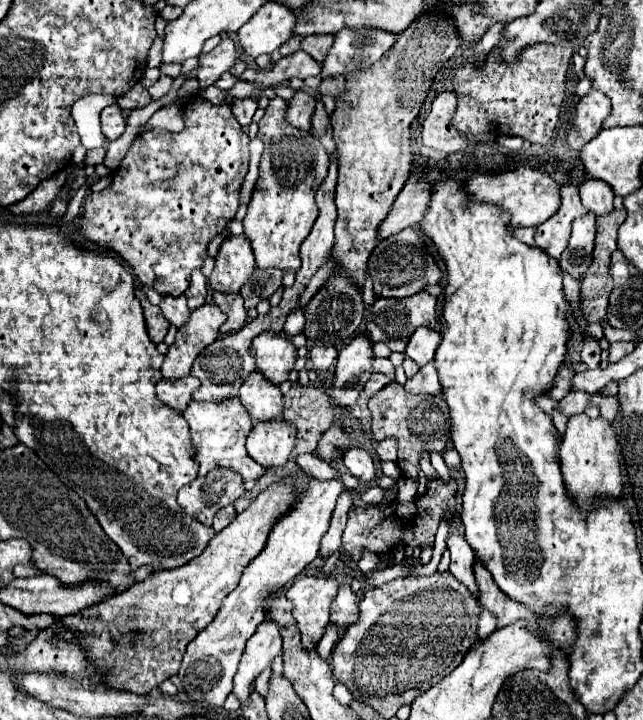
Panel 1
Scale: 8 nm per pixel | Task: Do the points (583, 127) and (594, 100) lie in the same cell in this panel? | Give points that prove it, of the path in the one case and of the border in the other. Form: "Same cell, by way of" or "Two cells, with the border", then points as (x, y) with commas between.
Same cell, by way of (580, 118)

